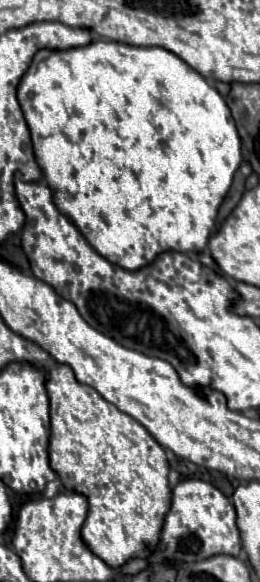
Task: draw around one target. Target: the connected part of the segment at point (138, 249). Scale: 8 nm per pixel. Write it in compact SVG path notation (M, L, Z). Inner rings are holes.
M95 40L89 46L73 48L73 50L39 50L25 72L25 76L19 82L17 98L21 104L21 110L25 114L37 164L53 190L57 208L81 230L81 234L87 238L87 242L111 264L117 264L125 270L141 270L143 266L149 266L155 262L155 258L163 252L183 252L183 254L199 254L207 246L211 232L215 228L215 218L219 212L219 206L225 198L225 194L231 188L233 176L239 170L243 156L241 156L241 138L237 134L235 122L231 118L231 112L221 98L221 94L207 84L207 80L197 74L193 68L189 68L181 58L175 54L163 50L163 48L141 48L141 46L129 46L121 42L101 42Z

